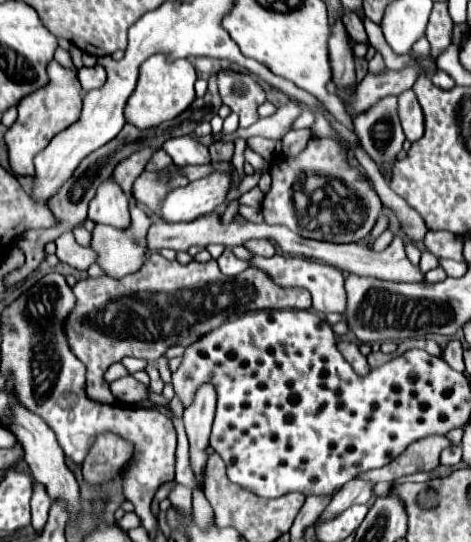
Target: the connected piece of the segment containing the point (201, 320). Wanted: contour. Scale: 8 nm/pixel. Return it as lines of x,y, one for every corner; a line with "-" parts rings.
151,254
139,274
131,274
123,278
123,282
115,282
113,278
85,278
73,286
73,294
77,296
77,306
67,318
67,340
73,354
87,366
87,396
101,404
115,404
115,398
105,382
103,374
115,362
121,362
125,356
131,358
145,358
151,364
165,354
169,346
181,344
191,346
207,332
219,328
225,320
241,316
253,310
281,310
281,308
295,308
307,310
311,308
311,294
305,288
281,288
267,276
263,270
249,266
239,276
225,276
219,272
217,262
209,260
205,264
191,260
189,264
181,266
177,260
169,262
161,254

